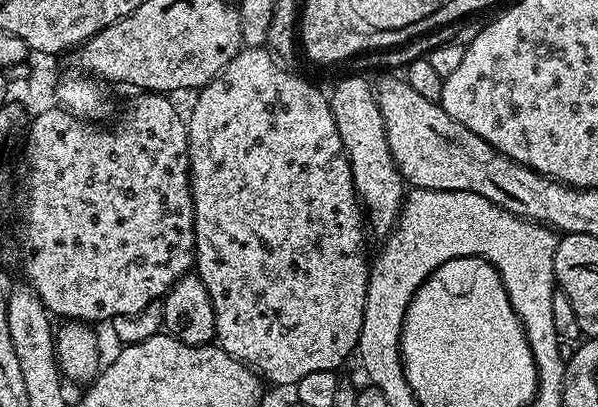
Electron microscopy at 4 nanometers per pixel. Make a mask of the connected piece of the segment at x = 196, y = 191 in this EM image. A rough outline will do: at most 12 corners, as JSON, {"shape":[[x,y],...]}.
{"shape":[[242,48],[186,114],[194,272],[265,383],[357,353],[325,91]]}

